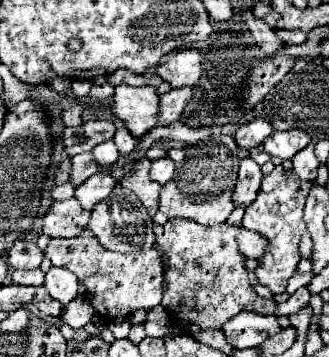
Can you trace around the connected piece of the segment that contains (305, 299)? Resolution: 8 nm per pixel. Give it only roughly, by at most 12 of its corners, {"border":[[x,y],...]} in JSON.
{"border":[[307,286],[279,304],[279,314],[289,316],[309,304]]}

